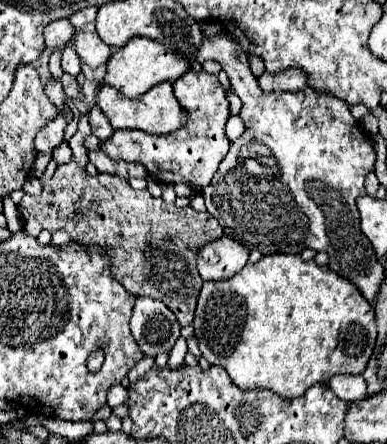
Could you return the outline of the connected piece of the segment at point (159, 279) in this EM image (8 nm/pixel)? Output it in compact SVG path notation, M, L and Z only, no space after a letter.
M81 114L79 128L75 136L69 140L69 146L73 150L73 162L67 166L59 166L49 182L43 184L43 192L39 196L25 194L21 204L17 206L23 216L23 230L31 236L39 236L41 230L67 230L73 238L73 242L79 244L97 244L107 250L111 256L111 270L113 276L129 290L133 296L149 296L161 300L169 310L175 314L177 322L181 326L189 326L193 322L195 304L199 298L199 290L203 286L201 276L195 268L195 254L205 242L213 242L223 236L221 226L209 212L197 212L189 206L177 208L175 204L167 204L161 198L153 198L149 190L133 190L127 180L111 174L99 174L89 176L85 172L85 164L89 162L87 148L83 148L85 138L91 134L89 116Z

